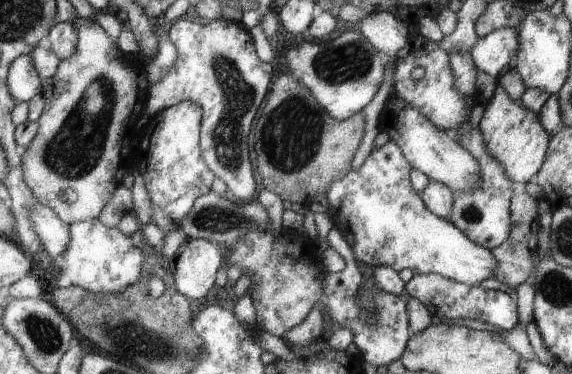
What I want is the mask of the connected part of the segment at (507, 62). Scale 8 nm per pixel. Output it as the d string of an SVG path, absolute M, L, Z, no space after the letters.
M516 27L494 30L478 40L470 50L472 64L476 72L484 72L492 78L500 78L502 72L511 71L516 66L516 52L520 49L520 38Z

